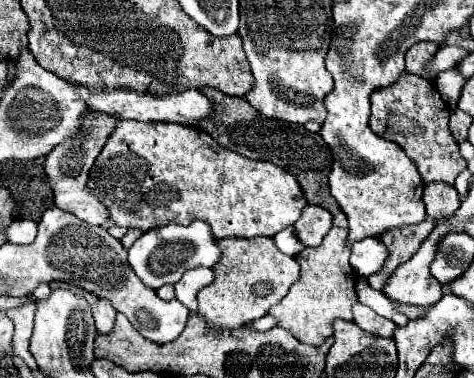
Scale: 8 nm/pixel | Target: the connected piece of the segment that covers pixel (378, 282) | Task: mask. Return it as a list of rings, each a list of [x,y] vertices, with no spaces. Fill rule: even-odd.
[[[422,221],[420,225],[402,225],[400,229],[388,229],[388,233],[382,233],[378,239],[388,247],[388,261],[384,263],[384,269],[380,269],[380,273],[368,277],[370,287],[382,291],[392,271],[416,253],[416,249],[432,229],[434,229],[432,221]]]

